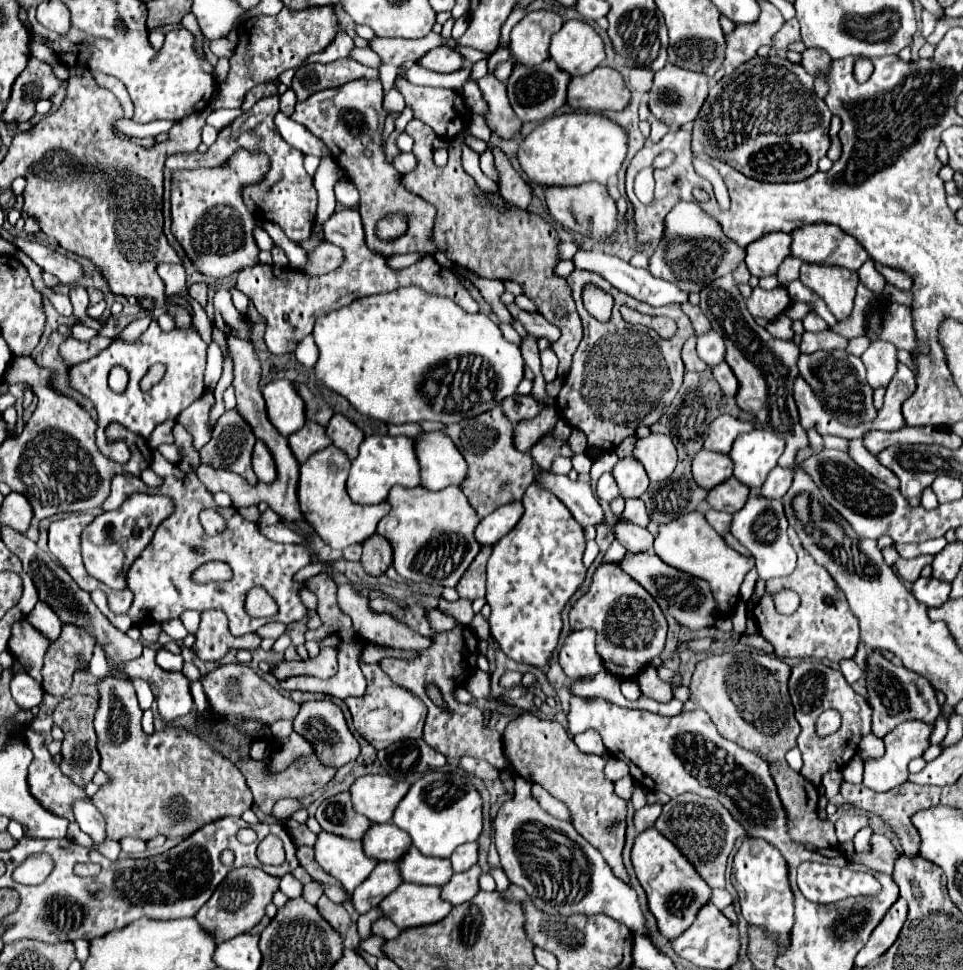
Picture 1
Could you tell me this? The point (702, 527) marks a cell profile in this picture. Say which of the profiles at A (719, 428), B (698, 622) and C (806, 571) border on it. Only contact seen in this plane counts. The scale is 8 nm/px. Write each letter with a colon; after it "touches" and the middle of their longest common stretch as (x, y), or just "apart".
A: apart
B: touches (690, 575)
C: apart

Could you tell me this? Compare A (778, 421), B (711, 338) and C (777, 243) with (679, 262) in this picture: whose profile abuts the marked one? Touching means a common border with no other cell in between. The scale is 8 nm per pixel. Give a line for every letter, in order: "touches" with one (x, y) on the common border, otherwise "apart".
A: touches (714, 280)
B: apart
C: touches (745, 254)

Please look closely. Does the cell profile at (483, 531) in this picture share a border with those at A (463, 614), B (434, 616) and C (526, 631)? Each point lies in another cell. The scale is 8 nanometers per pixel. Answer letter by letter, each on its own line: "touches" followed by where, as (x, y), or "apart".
A: apart
B: apart
C: touches (514, 526)

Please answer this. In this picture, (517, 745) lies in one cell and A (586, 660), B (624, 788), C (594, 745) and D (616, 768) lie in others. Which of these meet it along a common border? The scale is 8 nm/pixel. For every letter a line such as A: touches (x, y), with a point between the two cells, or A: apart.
A: apart
B: touches (617, 793)
C: touches (585, 750)
D: touches (604, 772)

